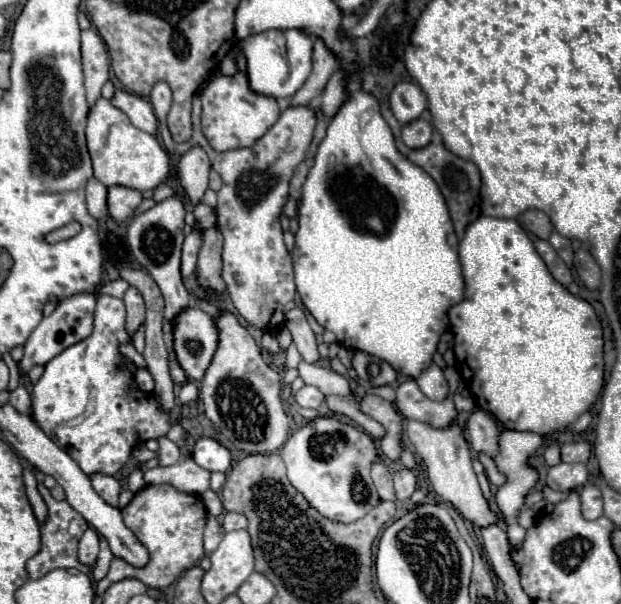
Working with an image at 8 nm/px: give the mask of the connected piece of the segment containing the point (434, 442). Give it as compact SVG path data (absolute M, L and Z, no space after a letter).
M410 420L406 424L406 436L412 442L412 446L416 448L416 452L422 456L422 460L426 464L428 478L430 478L436 494L442 500L448 500L452 506L456 506L460 510L460 514L464 518L468 518L472 524L476 524L476 526L496 524L498 516L490 510L488 502L482 496L480 484L478 484L476 474L472 470L470 448L468 448L468 442L464 438L464 430L460 428L458 422L452 422L446 428L432 428L432 426L424 424L424 422Z

